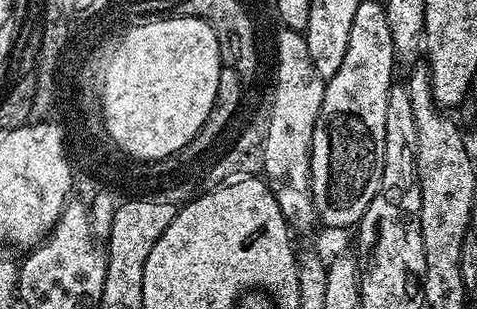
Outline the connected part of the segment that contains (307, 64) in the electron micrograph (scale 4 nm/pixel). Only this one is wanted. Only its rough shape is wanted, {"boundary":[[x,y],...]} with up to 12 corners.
{"boundary":[[277,35],[264,172],[293,230],[317,224],[312,136],[325,78]]}

